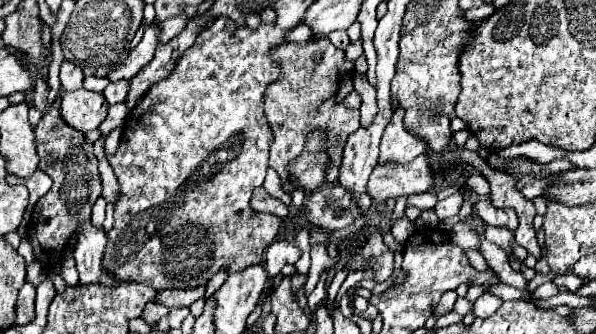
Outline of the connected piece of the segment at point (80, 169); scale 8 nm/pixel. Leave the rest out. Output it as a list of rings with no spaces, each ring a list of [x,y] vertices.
[[[56,99],[54,107],[40,119],[38,127],[34,129],[36,135],[36,149],[38,149],[38,169],[44,171],[52,179],[52,189],[42,195],[34,207],[28,237],[34,247],[34,255],[42,263],[54,263],[60,257],[60,249],[50,247],[50,245],[66,245],[68,239],[72,237],[74,229],[78,227],[78,221],[82,217],[90,219],[90,211],[94,201],[102,193],[100,177],[98,177],[98,161],[92,153],[92,143],[84,141],[84,135],[78,133],[76,129],[70,129],[60,113],[58,113],[58,101]]]

